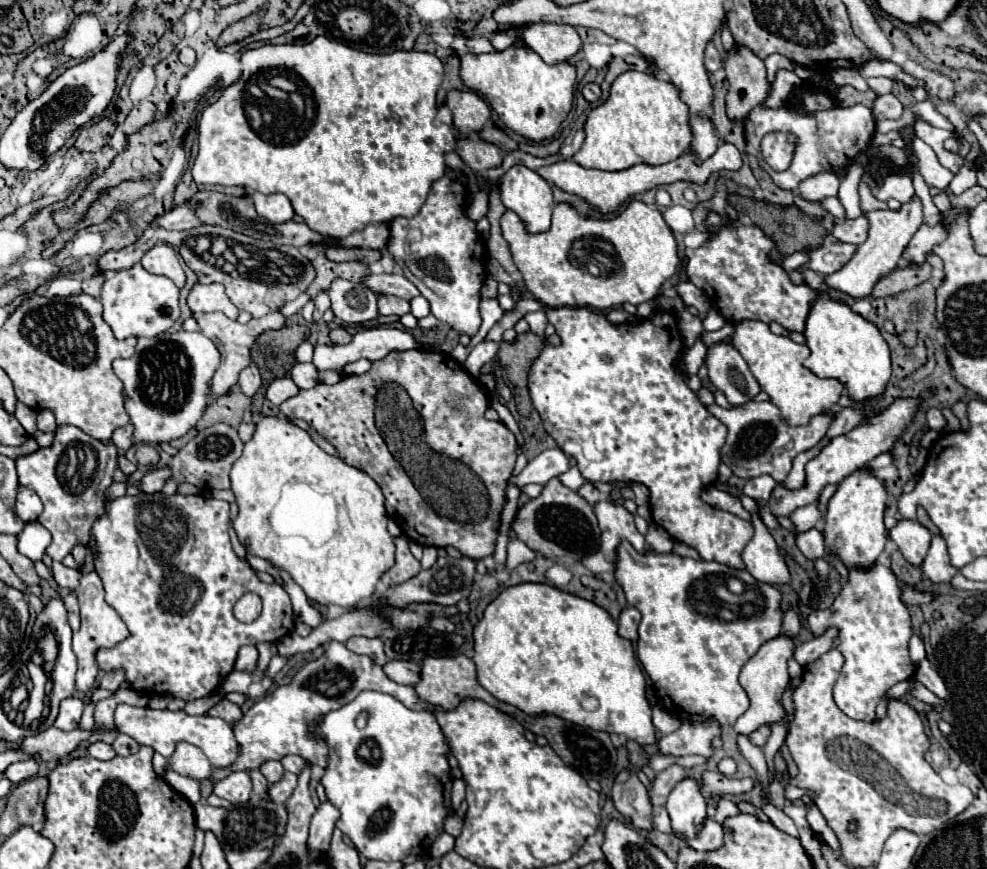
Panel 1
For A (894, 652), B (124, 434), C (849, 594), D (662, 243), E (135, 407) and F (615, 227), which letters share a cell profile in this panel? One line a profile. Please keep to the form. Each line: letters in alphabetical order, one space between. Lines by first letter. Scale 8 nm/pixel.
A C
B
D F
E

